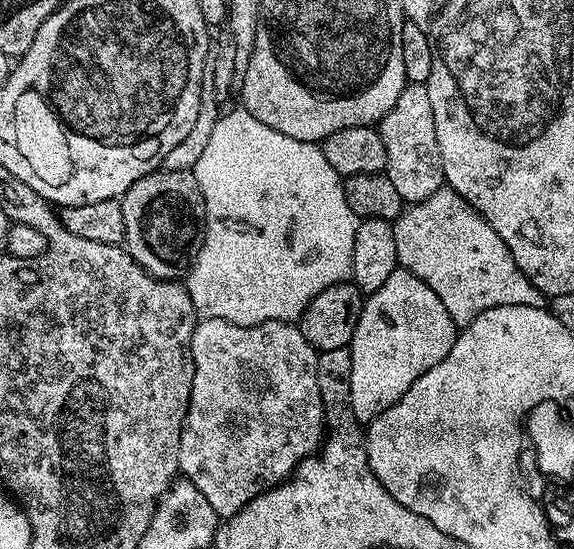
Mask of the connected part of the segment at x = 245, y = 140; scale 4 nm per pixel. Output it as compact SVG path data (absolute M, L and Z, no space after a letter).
M237 107L229 113L228 110L221 112L220 118L214 123L214 131L210 131L210 143L206 143L206 148L202 150L194 172L204 200L204 242L192 268L186 274L186 288L201 318L213 317L235 325L261 325L267 321L296 323L314 299L314 295L322 295L326 287L334 287L334 283L342 283L351 278L354 235L358 218L354 211L350 211L350 203L346 203L340 173L334 171L334 167L330 167L326 155L322 155L319 144L302 139L290 139L290 135L282 135L282 131L266 127L266 123L258 120L249 109Z

